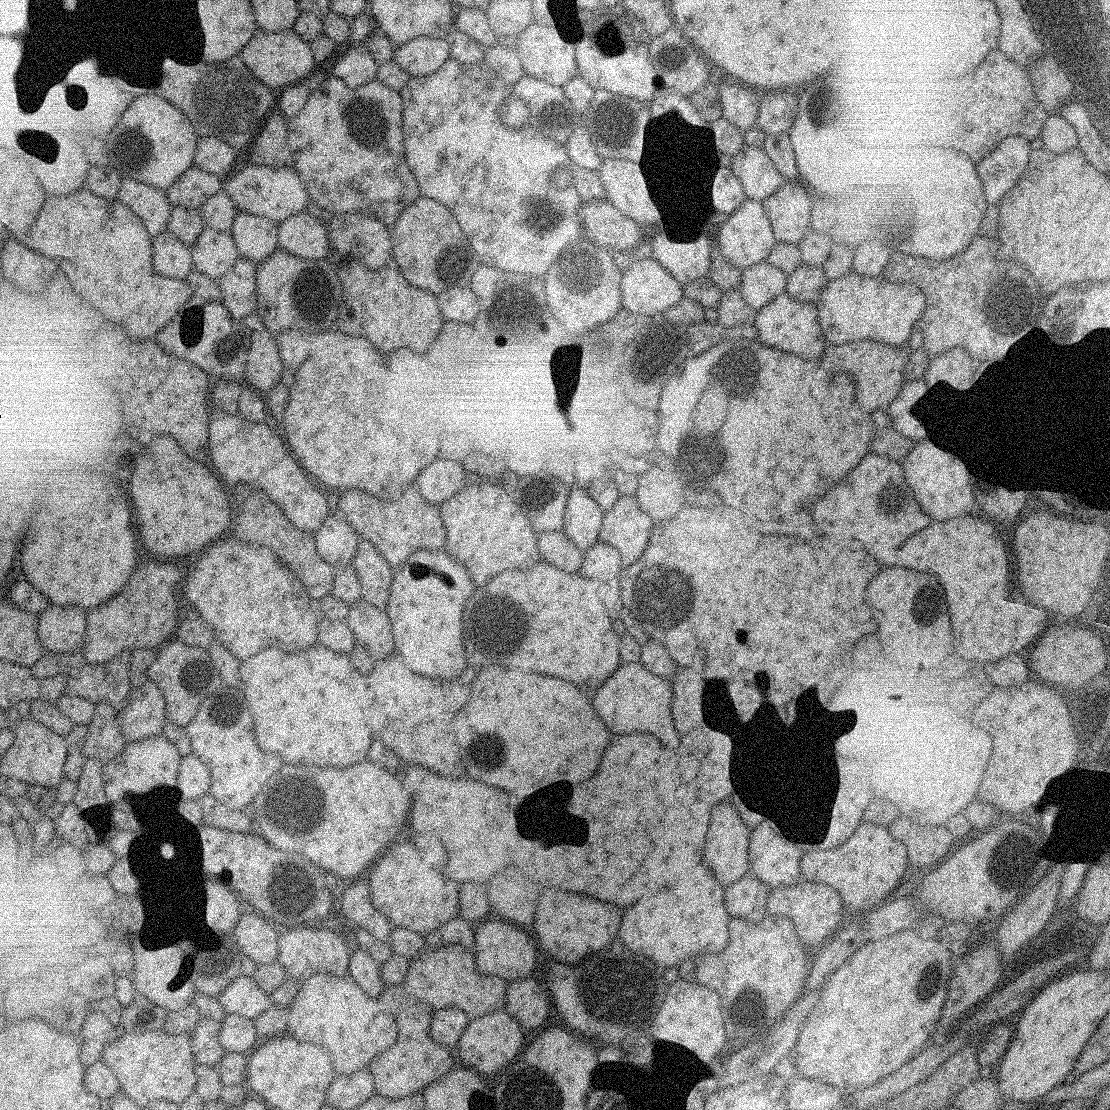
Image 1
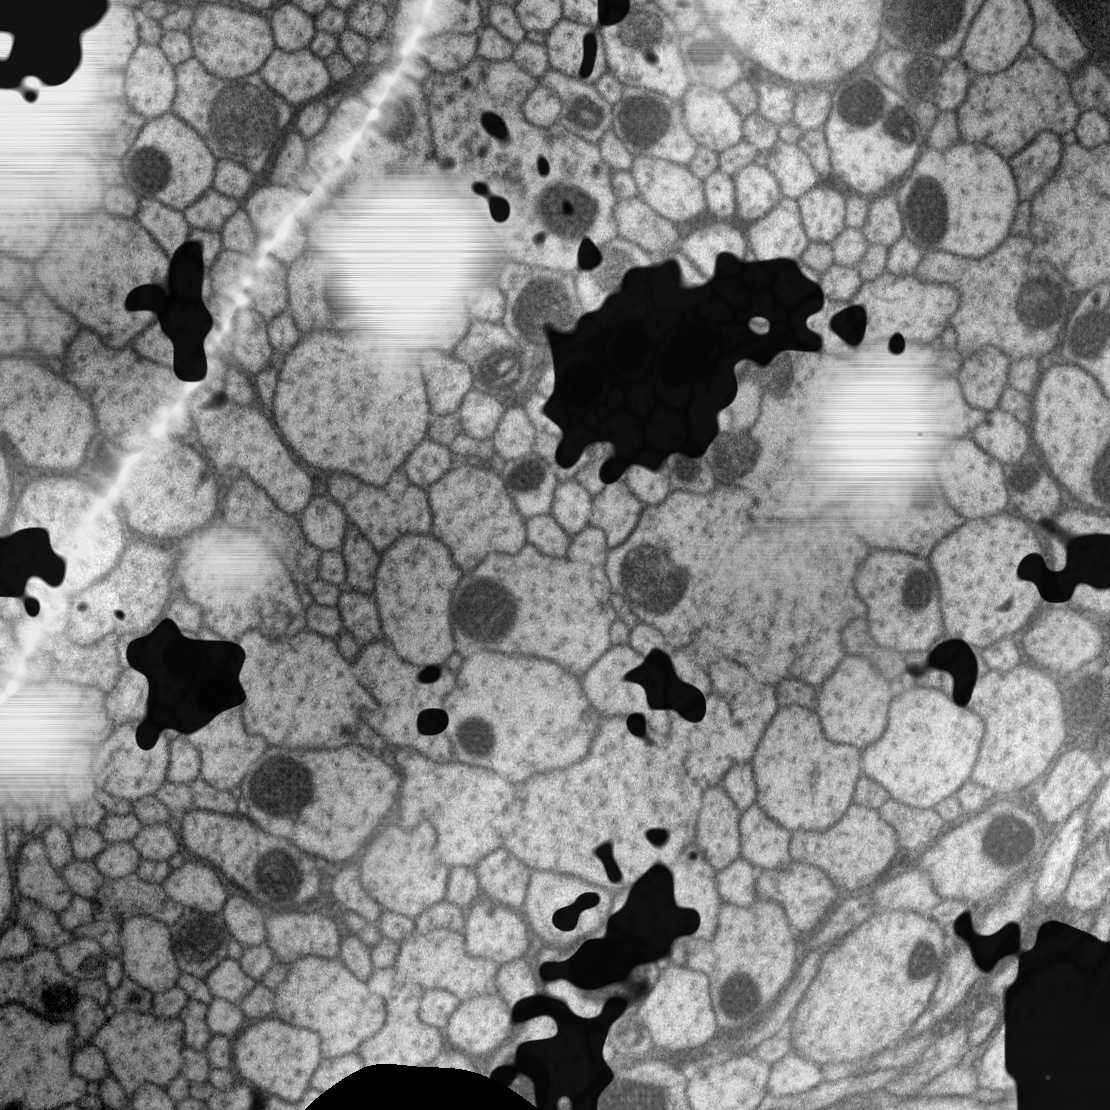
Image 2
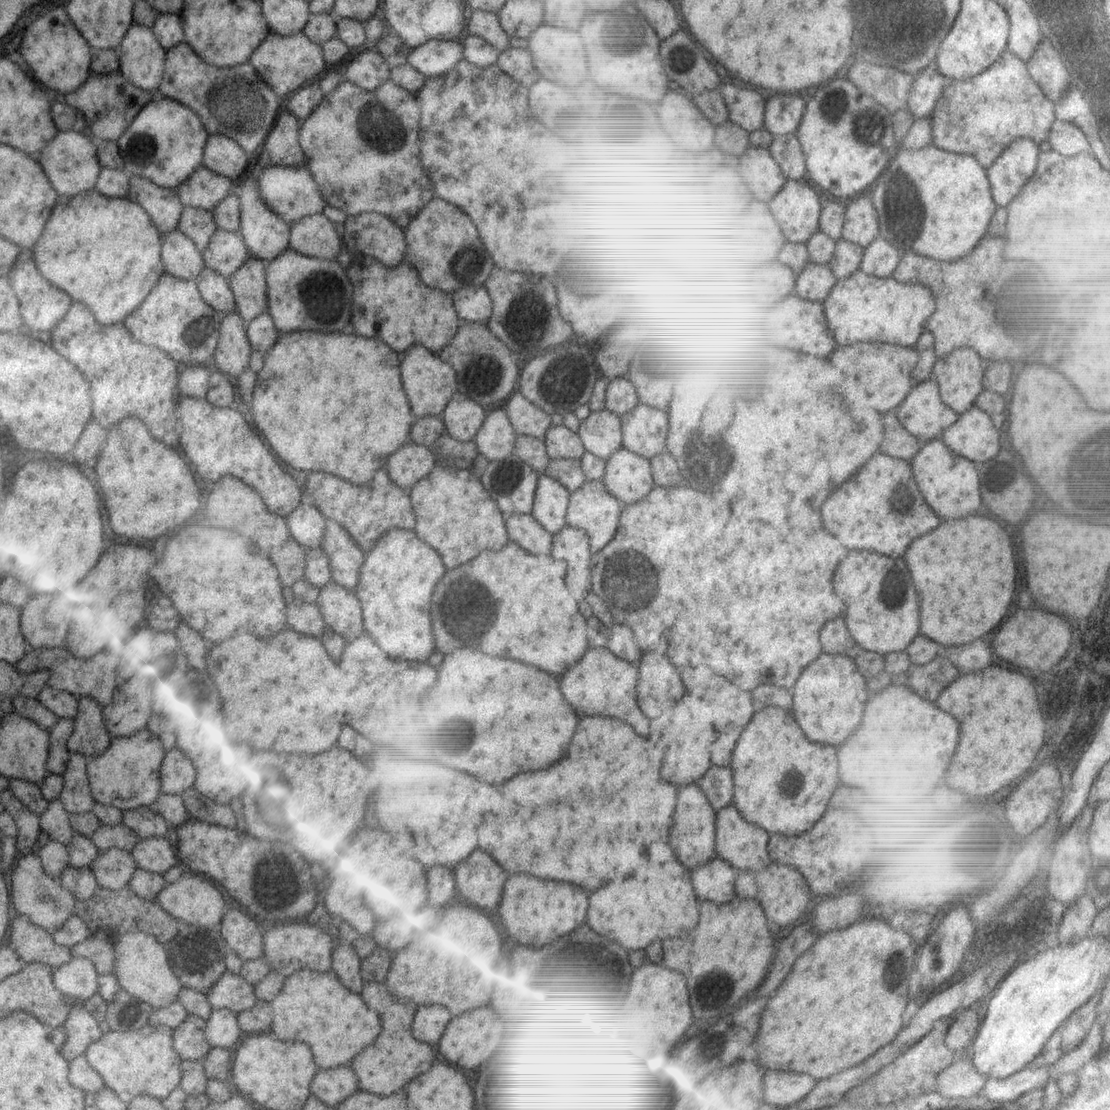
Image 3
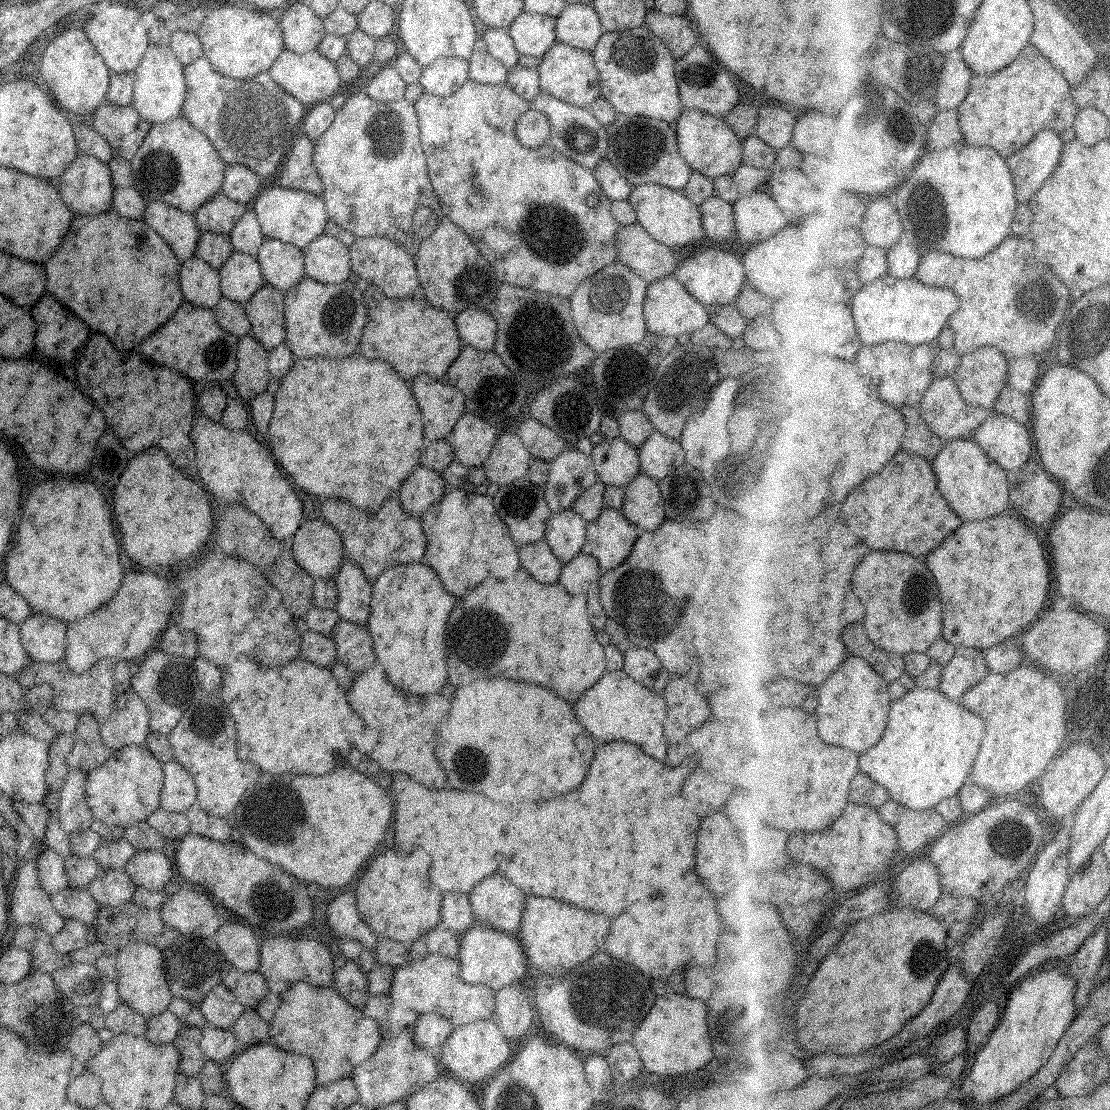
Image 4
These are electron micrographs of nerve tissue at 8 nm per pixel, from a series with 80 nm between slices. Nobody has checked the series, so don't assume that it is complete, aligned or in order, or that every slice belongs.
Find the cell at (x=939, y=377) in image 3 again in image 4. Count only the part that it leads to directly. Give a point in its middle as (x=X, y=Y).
(x=981, y=376)

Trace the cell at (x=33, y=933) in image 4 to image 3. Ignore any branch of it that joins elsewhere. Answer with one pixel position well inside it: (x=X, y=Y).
(x=34, y=944)

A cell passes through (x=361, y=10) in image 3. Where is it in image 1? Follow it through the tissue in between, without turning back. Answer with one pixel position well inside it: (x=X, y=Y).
(x=349, y=0)

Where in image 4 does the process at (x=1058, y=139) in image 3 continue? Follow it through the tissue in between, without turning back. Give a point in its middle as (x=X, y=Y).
(x=1091, y=125)

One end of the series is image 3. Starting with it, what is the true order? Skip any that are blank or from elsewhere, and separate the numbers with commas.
3, 1, 2, 4

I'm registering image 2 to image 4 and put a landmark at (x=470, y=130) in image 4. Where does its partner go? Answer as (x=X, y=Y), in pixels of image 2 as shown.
(x=478, y=105)

